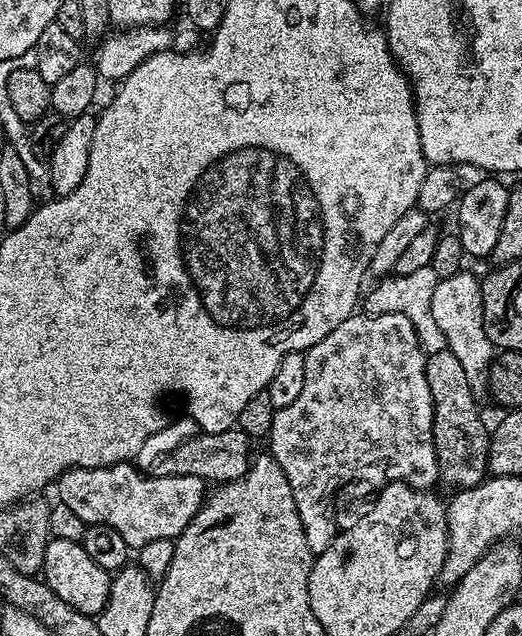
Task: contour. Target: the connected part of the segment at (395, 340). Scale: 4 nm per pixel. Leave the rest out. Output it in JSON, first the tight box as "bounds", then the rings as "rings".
{"bounds":[267,312,441,556],"rings":[[[355,312],[339,328],[335,328],[319,344],[315,344],[311,349],[304,351],[305,372],[303,375],[303,393],[299,395],[299,400],[295,404],[287,404],[287,408],[276,411],[273,415],[271,432],[267,439],[268,453],[283,468],[283,476],[287,476],[287,484],[291,484],[291,492],[295,496],[295,508],[299,508],[299,520],[303,520],[303,536],[307,536],[307,548],[311,548],[314,556],[319,555],[327,549],[333,542],[333,537],[329,535],[329,518],[325,518],[325,494],[333,490],[333,486],[344,484],[345,478],[354,482],[361,478],[373,478],[373,482],[381,482],[388,486],[391,482],[408,482],[415,490],[429,490],[438,485],[441,477],[439,464],[437,463],[437,453],[435,452],[435,440],[433,439],[433,401],[431,400],[431,388],[427,388],[427,372],[425,371],[426,353],[421,349],[419,336],[407,320],[407,316],[402,314],[366,314]]]}

